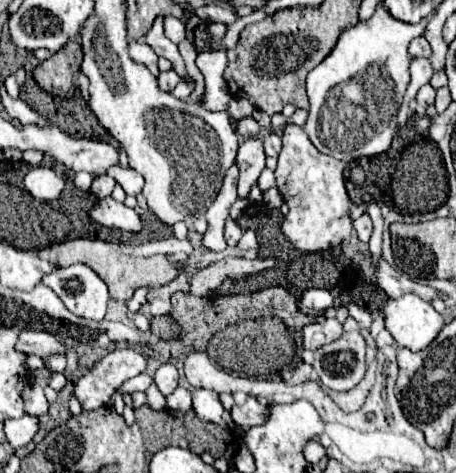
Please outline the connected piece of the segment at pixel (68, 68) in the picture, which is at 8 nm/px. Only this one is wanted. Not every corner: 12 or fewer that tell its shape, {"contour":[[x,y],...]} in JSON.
{"contour":[[69,40],[33,70],[47,94],[73,98],[81,44]]}

